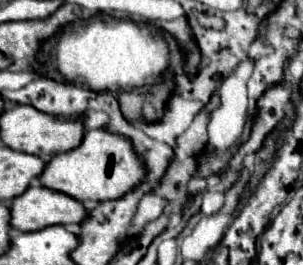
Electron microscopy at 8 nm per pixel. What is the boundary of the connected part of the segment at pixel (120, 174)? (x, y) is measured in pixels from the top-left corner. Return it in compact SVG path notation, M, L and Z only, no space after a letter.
M88 130L82 144L68 154L58 154L48 162L40 182L46 188L64 192L76 200L118 200L146 178L146 168L130 138L108 130Z

